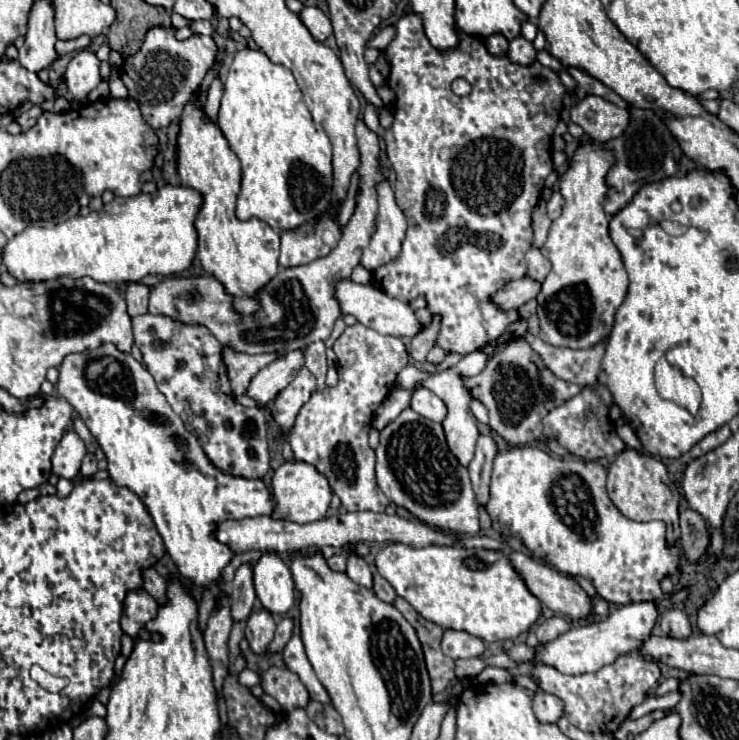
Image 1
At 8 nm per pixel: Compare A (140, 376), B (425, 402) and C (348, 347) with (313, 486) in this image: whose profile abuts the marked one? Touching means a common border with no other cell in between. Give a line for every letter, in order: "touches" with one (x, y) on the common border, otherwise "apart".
A: touches (273, 500)
B: apart
C: touches (318, 471)

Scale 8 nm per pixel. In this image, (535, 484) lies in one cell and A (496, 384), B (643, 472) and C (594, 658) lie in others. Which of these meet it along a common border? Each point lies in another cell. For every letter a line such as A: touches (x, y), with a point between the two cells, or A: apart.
A: touches (515, 445)
B: touches (635, 519)
C: touches (633, 602)

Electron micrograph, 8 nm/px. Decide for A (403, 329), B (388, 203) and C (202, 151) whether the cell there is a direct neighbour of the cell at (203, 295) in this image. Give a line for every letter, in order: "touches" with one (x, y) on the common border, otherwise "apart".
A: touches (336, 296)
B: touches (375, 221)
C: touches (231, 297)

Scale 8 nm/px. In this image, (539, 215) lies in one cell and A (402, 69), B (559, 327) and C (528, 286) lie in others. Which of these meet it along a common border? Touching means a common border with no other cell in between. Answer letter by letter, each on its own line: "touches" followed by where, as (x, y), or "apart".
A: touches (531, 222)
B: touches (547, 235)
C: apart

